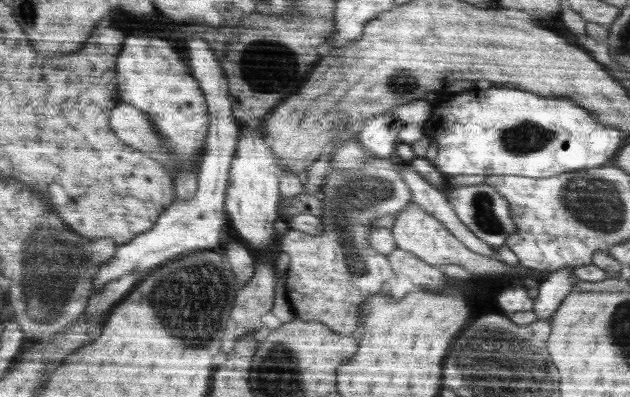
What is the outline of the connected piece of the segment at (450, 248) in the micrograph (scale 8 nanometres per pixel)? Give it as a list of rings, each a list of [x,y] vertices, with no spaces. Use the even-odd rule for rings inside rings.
[[[410,202],[404,210],[396,213],[396,219],[393,222],[393,227],[390,229],[394,234],[394,242],[396,242],[397,248],[400,250],[406,250],[411,252],[414,256],[440,267],[442,264],[459,264],[464,266],[469,273],[475,275],[499,275],[499,274],[512,274],[519,277],[532,276],[538,282],[544,280],[545,276],[550,271],[545,272],[536,270],[535,268],[528,268],[518,263],[518,265],[510,265],[503,261],[498,261],[497,258],[489,259],[488,257],[482,256],[477,252],[472,252],[472,249],[466,248],[459,238],[447,228],[446,225],[442,224],[438,218],[428,214],[426,210],[420,208],[418,204]]]

